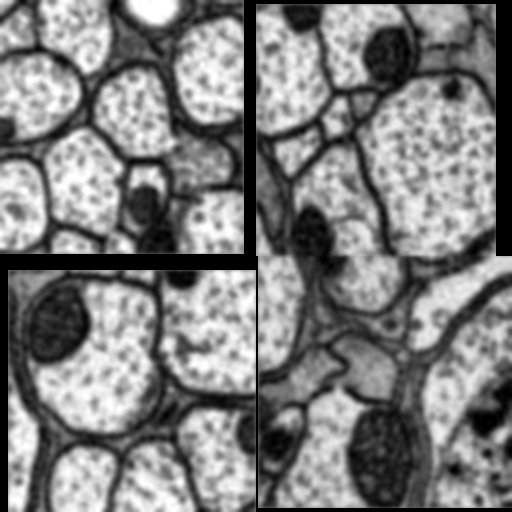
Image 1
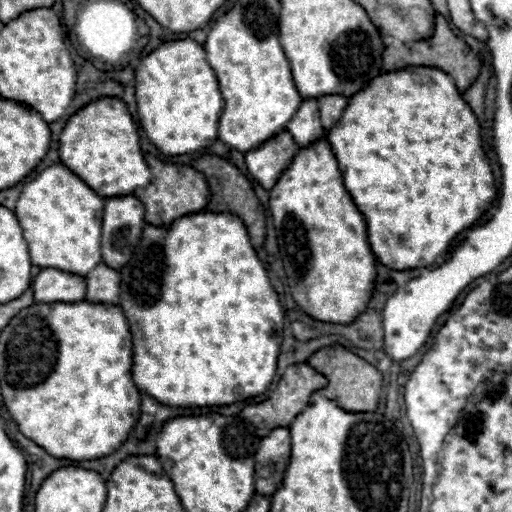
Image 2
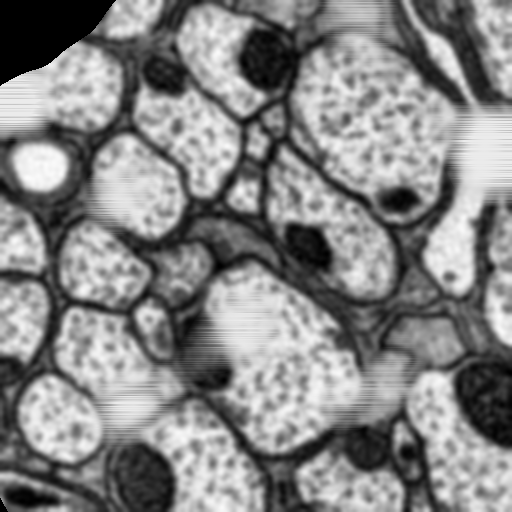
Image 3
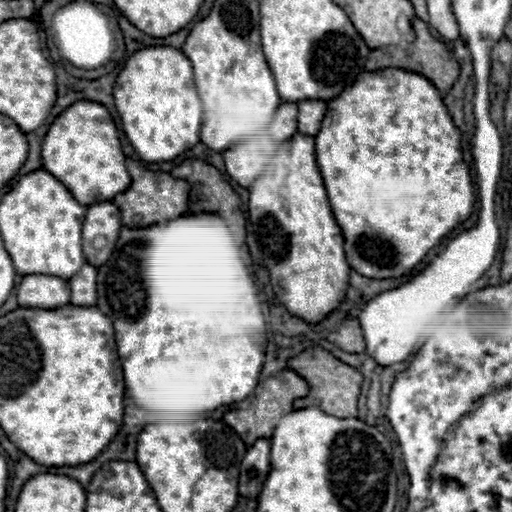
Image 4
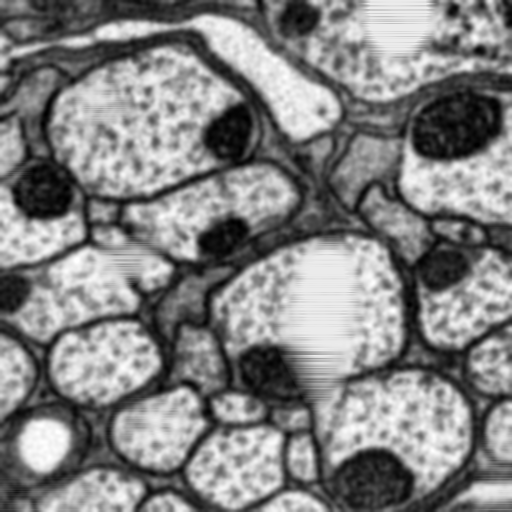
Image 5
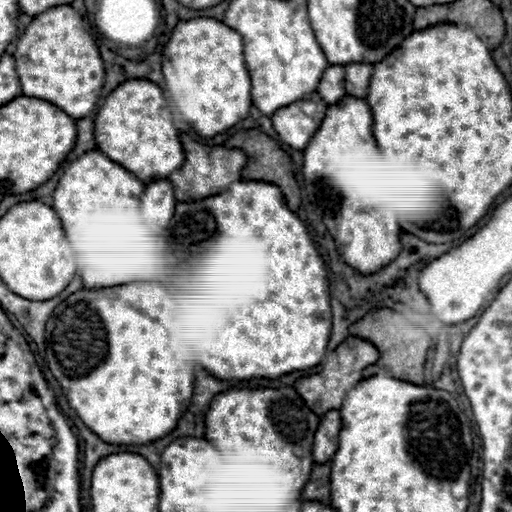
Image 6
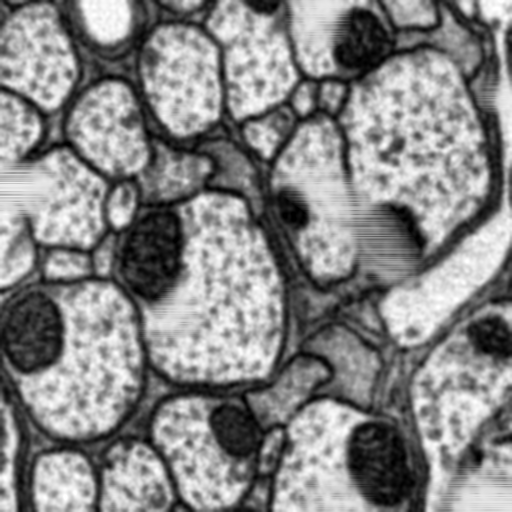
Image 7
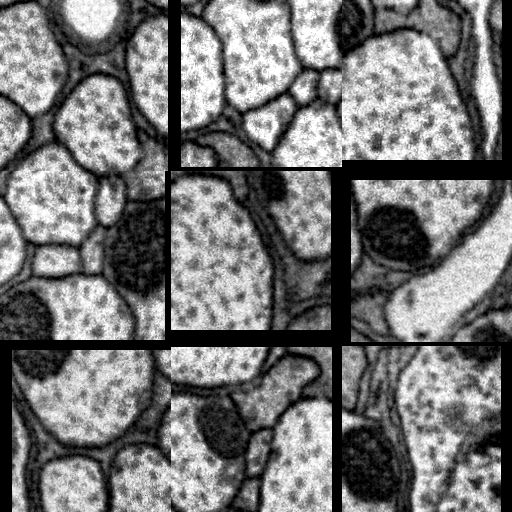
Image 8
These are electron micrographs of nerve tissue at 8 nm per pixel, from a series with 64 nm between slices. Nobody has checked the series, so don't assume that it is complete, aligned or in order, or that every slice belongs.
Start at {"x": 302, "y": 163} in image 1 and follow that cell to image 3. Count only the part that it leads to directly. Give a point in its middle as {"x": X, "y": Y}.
{"x": 243, "y": 194}

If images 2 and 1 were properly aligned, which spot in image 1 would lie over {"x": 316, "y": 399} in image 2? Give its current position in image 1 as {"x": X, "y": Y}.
{"x": 332, "y": 380}

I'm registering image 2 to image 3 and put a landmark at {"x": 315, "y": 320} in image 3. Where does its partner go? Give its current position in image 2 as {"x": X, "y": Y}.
{"x": 261, "y": 300}

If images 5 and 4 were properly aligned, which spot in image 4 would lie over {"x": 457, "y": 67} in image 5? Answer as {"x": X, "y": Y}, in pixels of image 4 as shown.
{"x": 417, "y": 479}

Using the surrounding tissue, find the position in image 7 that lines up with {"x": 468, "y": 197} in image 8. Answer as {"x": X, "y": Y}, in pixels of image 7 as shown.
{"x": 464, "y": 194}

